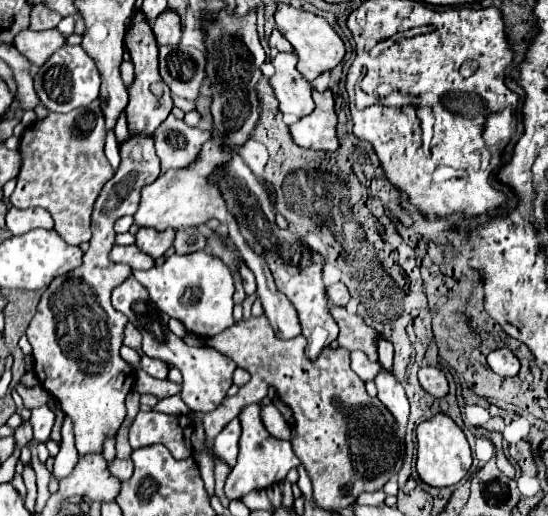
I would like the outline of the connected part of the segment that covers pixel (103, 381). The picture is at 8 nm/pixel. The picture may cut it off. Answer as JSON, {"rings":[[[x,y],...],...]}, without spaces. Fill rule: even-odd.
{"rings":[[[132,134],[128,136],[122,144],[120,144],[120,168],[116,170],[116,174],[104,184],[94,212],[92,212],[92,238],[90,238],[90,248],[84,254],[84,262],[82,266],[54,278],[54,282],[44,290],[38,310],[26,330],[26,336],[32,344],[32,356],[34,356],[34,372],[36,378],[40,380],[40,384],[60,400],[64,412],[68,414],[68,418],[74,424],[74,436],[76,436],[76,448],[80,455],[86,454],[102,454],[104,452],[104,440],[116,436],[124,416],[126,416],[126,408],[124,408],[124,400],[130,394],[132,386],[134,386],[134,368],[128,366],[122,358],[120,358],[120,346],[122,346],[122,330],[128,322],[128,318],[120,312],[114,310],[110,296],[112,290],[122,284],[130,274],[130,266],[126,264],[114,264],[108,260],[108,252],[114,244],[114,222],[120,216],[126,214],[134,214],[138,210],[138,202],[140,202],[140,190],[146,184],[152,184],[158,176],[160,176],[160,160],[156,156],[154,150],[154,140],[148,134]]]}

